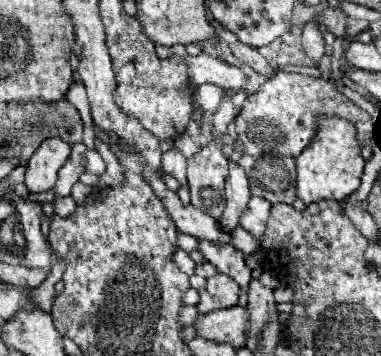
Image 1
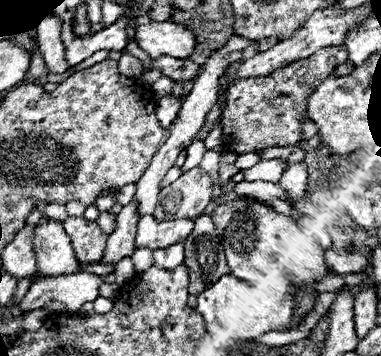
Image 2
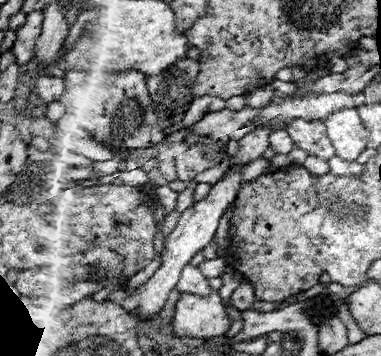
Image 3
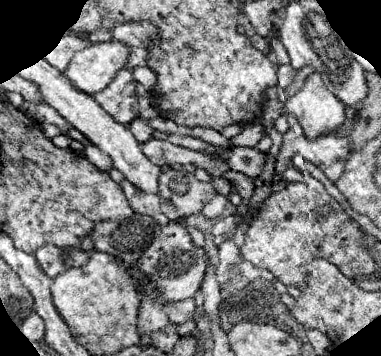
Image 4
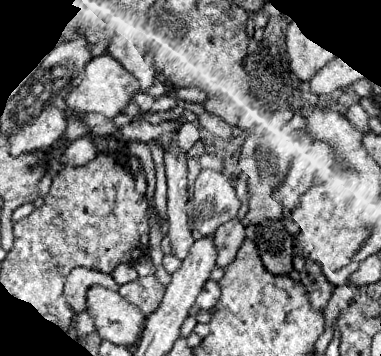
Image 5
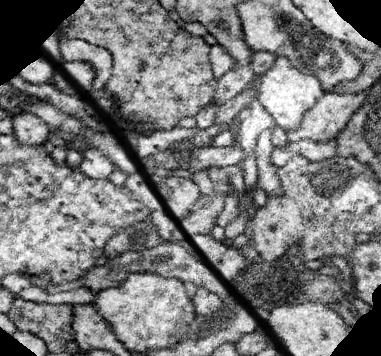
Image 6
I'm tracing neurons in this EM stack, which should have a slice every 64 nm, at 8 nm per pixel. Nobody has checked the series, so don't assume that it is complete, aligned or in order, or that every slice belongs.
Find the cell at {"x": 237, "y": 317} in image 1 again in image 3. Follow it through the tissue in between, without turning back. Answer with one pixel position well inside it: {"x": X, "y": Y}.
{"x": 347, "y": 132}

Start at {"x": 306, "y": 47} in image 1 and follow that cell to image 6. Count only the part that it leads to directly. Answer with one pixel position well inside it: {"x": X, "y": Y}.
{"x": 206, "y": 302}

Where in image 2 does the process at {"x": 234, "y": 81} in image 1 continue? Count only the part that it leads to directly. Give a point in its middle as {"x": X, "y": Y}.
{"x": 294, "y": 179}

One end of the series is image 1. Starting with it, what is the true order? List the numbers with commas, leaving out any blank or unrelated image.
1, 2, 3, 4, 5, 6

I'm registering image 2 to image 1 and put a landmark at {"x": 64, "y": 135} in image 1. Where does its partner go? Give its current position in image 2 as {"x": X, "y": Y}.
{"x": 197, "y": 48}

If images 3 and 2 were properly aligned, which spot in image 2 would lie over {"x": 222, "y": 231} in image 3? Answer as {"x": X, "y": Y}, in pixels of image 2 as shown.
{"x": 163, "y": 123}

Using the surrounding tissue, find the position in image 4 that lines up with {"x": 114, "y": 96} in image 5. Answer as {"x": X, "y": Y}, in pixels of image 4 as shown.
{"x": 303, "y": 116}

